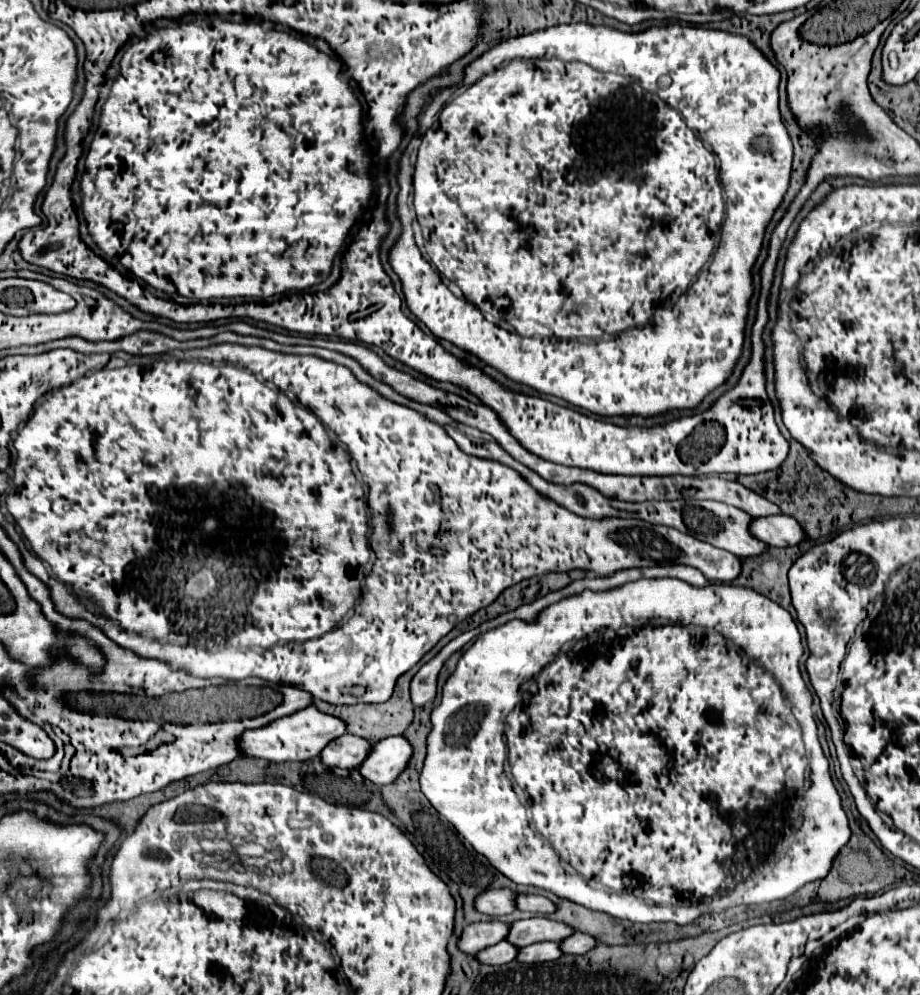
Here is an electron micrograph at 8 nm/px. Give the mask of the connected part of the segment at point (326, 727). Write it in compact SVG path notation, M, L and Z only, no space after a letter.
M314 707L300 709L298 713L274 719L272 723L258 727L258 729L246 729L238 739L238 751L248 757L262 757L274 763L284 761L308 761L312 757L318 757L318 753L326 747L328 741L344 735L346 725L338 721L336 717L324 715Z

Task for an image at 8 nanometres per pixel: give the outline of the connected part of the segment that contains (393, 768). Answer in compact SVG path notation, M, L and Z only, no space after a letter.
M402 735L384 737L382 741L372 743L370 753L358 765L358 773L374 785L388 785L398 773L402 773L402 769L406 769L410 757L410 743Z

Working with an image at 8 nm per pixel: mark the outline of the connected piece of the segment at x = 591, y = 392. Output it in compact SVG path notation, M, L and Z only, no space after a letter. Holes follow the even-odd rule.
M580 21L580 23L568 23L568 25L564 25L564 23L560 23L560 25L554 25L554 27L548 27L548 29L538 29L538 31L534 31L534 33L528 33L528 35L518 35L518 37L512 37L512 39L506 39L506 41L502 41L502 43L498 43L498 45L494 45L494 47L490 47L490 49L488 49L488 51L486 51L486 53L484 53L484 55L480 55L480 57L478 57L478 59L474 59L474 61L472 61L472 63L470 63L470 65L468 65L468 67L466 67L466 69L464 69L464 79L462 79L462 81L460 81L460 83L458 83L458 85L454 85L454 87L446 87L446 89L440 89L440 91L438 91L438 93L437 93L437 94L436 94L436 96L435 96L435 97L436 97L436 98L434 98L434 99L432 99L432 101L431 101L431 102L430 102L430 103L428 103L428 104L427 104L427 106L425 106L425 107L424 107L424 110L423 110L423 112L422 112L422 114L421 114L421 115L420 115L420 116L419 116L419 128L418 128L418 132L417 132L417 134L418 134L418 136L419 136L419 134L420 134L420 135L421 135L421 133L422 133L422 134L424 134L424 137L422 137L422 145L420 145L420 149L418 149L418 150L415 150L415 149L414 149L414 138L413 138L413 139L412 139L412 140L411 140L411 142L410 142L410 143L409 143L409 145L408 145L408 146L407 146L407 148L406 148L406 150L405 150L405 151L404 151L404 152L403 152L403 154L402 154L402 156L401 156L401 157L400 157L400 163L398 163L398 185L400 185L400 191L398 191L398 197L396 197L396 215L398 215L398 219L400 219L400 223L402 223L402 233L400 233L400 237L398 237L398 241L396 241L396 243L394 243L394 247L392 247L392 249L390 249L390 255L388 255L388 261L390 261L390 265L392 265L392 269L394 269L394 273L396 273L396 275L398 275L398 277L400 277L400 281L402 281L402 291L404 291L404 297L406 297L406 303L408 303L408 309L410 309L410 311L412 311L412 313L414 313L414 315L416 315L416 317L418 317L418 319L420 319L420 321L422 321L422 323L424 323L424 325L426 325L426 327L428 327L428 329L430 329L430 331L432 331L432 335L434 335L434 337L438 337L438 339L446 339L446 341L450 341L450 343L452 343L452 345L456 345L456 347L458 347L458 349L462 349L462 351L466 351L466 353L470 353L470 355L474 355L474 357L478 357L478 359L480 359L480 361L482 361L482 363L486 363L486 365L490 365L490 367L494 367L494 369L496 369L496 371L500 371L500 373L502 373L502 375L506 375L506 377L508 377L508 379L512 379L512 381L516 381L516 383L522 383L522 385L528 385L528 387L532 387L532 389L536 389L536 391L538 391L538 393L544 393L544 395L552 395L552 397L558 397L558 399L564 399L564 401L568 401L568 403L572 403L572 405L574 405L574 407L580 407L580 409L586 409L586 411L590 411L590 413L594 413L594 415L600 415L600 417L616 417L616 415L620 415L620 417L632 417L632 415L640 415L640 417L656 417L656 415L662 415L662 413L666 413L666 411L672 411L672 409L694 409L694 407L698 407L698 405L700 405L700 403L702 403L702 399L704 399L704 397L706 397L706 395L708 395L708 393L712 393L712 391L714 391L714 389L716 389L716 387L720 387L720 385L724 385L724 383L726 383L726 381L728 381L728 379L730 379L730 375L732 375L732 371L734 371L734 367L736 367L736 363L738 363L738 359L740 359L740 355L742 355L742 345L744 345L744 327L746 327L746 317L748 317L748 305L750 305L750 299L752 299L752 293L754 293L754 285L752 285L752 267L754 267L754 263L756 263L756 259L758 259L758 255L760 255L760 249L762 249L762 241L764 241L764 233L766 233L766 227L768 227L768 223L770 223L770 221L772 221L772 217L774 217L774 213L776 213L776 209L778 209L778 207L780 207L780 203L782 203L782 199L784 199L784 195L786 195L786 191L788 191L788 187L790 187L790 173L792 173L792 159L794 159L794 147L792 147L792 139L790 139L790 135L788 135L788 131L786 131L786 127L784 127L784 123L782 123L782 115L780 115L780 107L778 107L778 103L780 103L780 95L778 95L778 85L780 85L780 71L778 71L778 67L776 67L776 65L774 65L774 63L772 63L772 61L770 61L770 59L768 59L768 57L766 57L766 55L764 55L764 53L762 53L762 51L760 51L760 49L758 49L758 47L756 47L756 45L754 45L754 43L752 43L752 41L750 41L750 39L748 39L748 37L742 37L742 35L738 35L738 33L730 33L730 31L720 31L720 29L704 29L704 27L686 27L686 25L680 25L680 23L658 23L658 25L652 25L652 27L648 27L648 29L644 29L644 31L638 31L638 33L632 33L632 31L620 31L620 29L614 29L614 27L608 27L608 25L594 25L594 23L582 23L582 21ZM662 77L668 77L668 81L670 81L670 83L668 83L668 85L662 85L662 81L660 81L660 79L662 79ZM458 87L468 87L468 89L466 89L466 91L464 91L464 93L462 93L462 95L458 95L458 97L456 97L456 99L454 99L454 101L450 101L450 99L451 99L451 97L452 97L452 94L453 94L453 93L454 93L454 91L458 91ZM688 125L690 125L690 127L694 127L694 129L698 129L698 131L700 131L700 133L702 133L702 135L704 135L704 137L706 137L706 139L708 139L708 141L710 141L710 143L712 143L712 147L714 147L714 153L716 153L716 155L718 155L718 157L720 157L720 175L718 175L718 169L716 169L716 155L714 155L714 153L712 153L712 147L710 147L710 145L708 145L708 143L704 143L704 139L702 139L702 135L700 135L700 133L698 133L698 131L694 131L694 129L690 129L690 127L688 127ZM414 218L416 218L416 219L418 219L418 223L420 223L420 229L422 229L422 235L424 235L424 247L426 247L426 253L428 253L428 255L430 255L430 261L432 261L432 263L434 263L434 267L436 267L436 269L434 269L434 267L432 267L432 265L430 265L430 263L428 263L428 261L426 261L426 259L424 259L424 257L422 257L422 253L420 253L420 249L418 249L418 247L416 247L416 241L414 241L414 232L413 232L413 230L412 230L412 225L411 225L411 224L412 224L412 221L413 221L413 219L414 219ZM440 275L444 275L444 277L446 277L446 279L448 279L448 281L452 281L452 283L456 283L456 285L458 285L458 287L460 287L460 291L462 291L462 295L464 295L464 297L460 297L460 299L458 299L458 297L456 297L456 295L454 295L454 293L452 293L452 291L450 291L450 289L448 289L448 287L446 287L446 285L444 285L444 283L442 283L442 279L440 279Z

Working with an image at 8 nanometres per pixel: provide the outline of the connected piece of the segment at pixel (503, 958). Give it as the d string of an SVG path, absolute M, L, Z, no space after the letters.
M500 941L496 945L490 945L482 951L478 951L474 957L480 965L504 965L504 963L510 963L514 959L514 953L518 949L514 945L510 945L508 941Z

